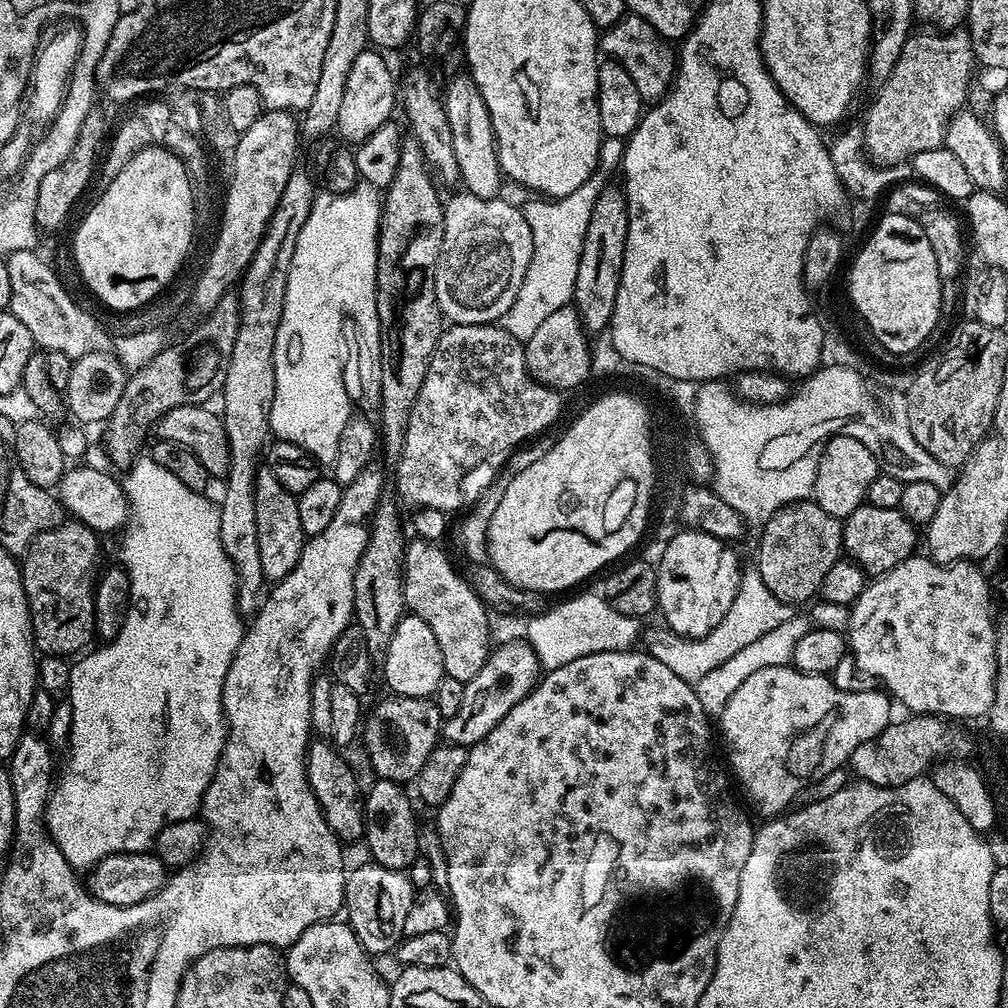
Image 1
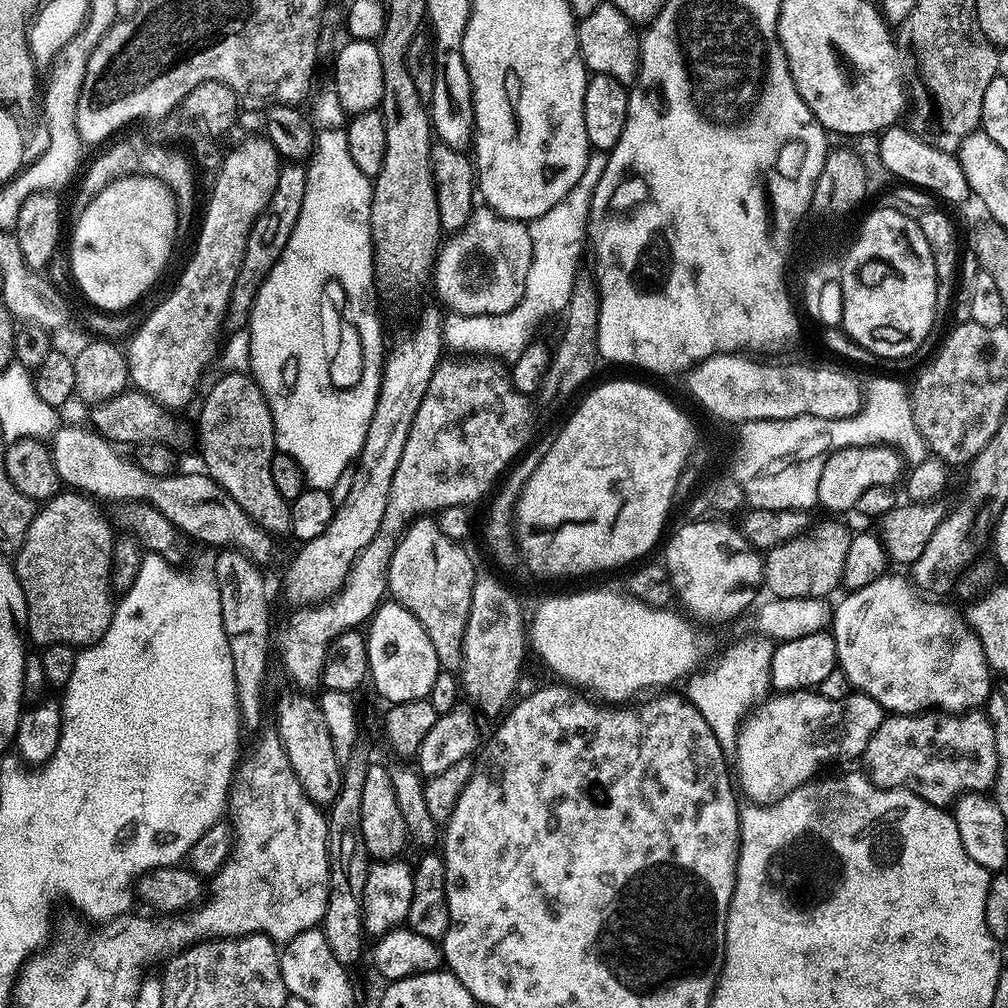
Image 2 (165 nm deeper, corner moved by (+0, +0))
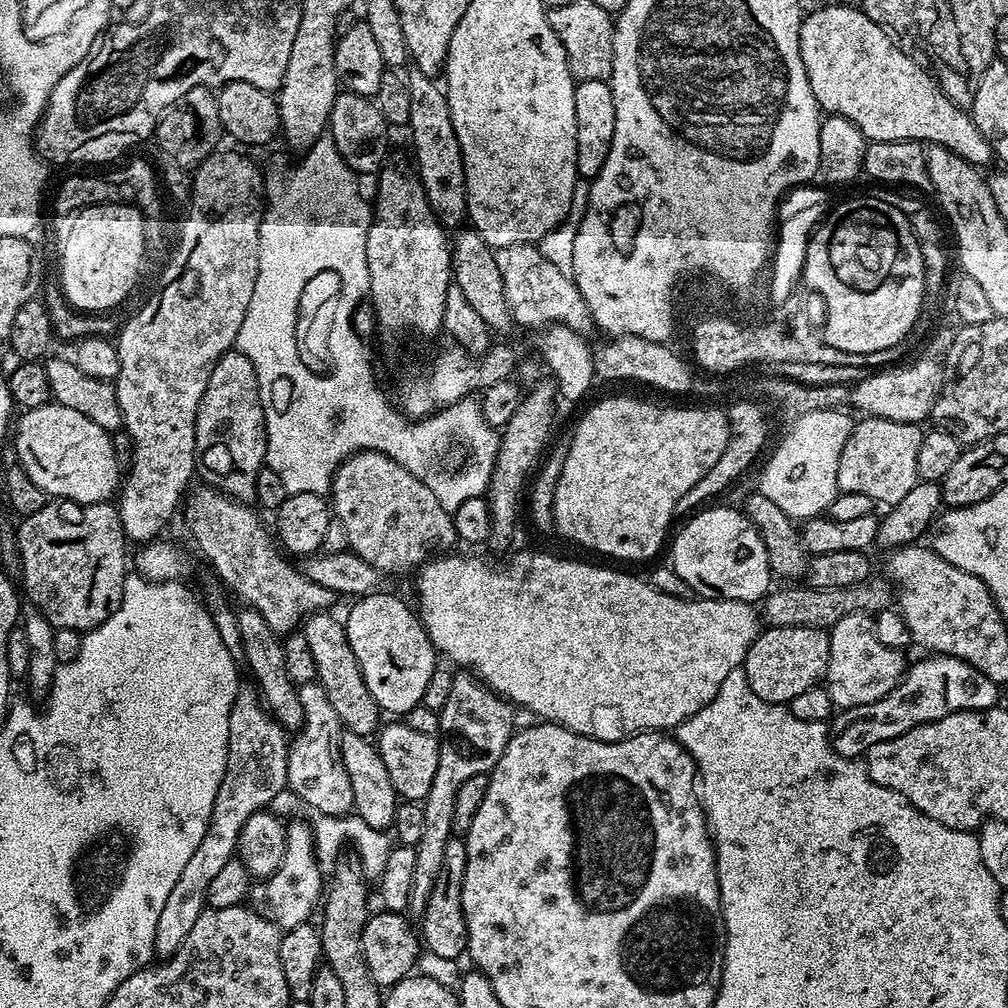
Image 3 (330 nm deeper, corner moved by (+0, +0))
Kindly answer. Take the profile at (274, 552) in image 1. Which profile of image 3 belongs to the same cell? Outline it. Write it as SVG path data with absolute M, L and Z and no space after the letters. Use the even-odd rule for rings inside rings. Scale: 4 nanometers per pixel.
M238 350L228 352L214 366L210 382L206 382L206 394L196 415L196 472L205 485L225 492L233 500L252 502L256 499L254 482L258 482L258 470L265 467L264 455L268 449L268 431L264 425L264 407L260 401L260 387L254 366L246 354Z

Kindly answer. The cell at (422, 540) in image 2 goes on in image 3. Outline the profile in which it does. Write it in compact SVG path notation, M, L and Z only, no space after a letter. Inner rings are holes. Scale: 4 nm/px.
M356 452L350 458L346 458L332 476L330 508L335 519L340 520L346 529L349 549L359 554L380 574L419 569L437 551L435 548L443 540L456 540L452 513L442 508L442 504L429 486L424 485L409 470L403 469L398 462L388 458L385 453Z

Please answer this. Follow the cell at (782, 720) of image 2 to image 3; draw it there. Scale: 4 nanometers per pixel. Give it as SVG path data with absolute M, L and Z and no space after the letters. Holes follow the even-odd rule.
M928 654L925 657L925 660L907 669L904 679L894 690L890 690L890 694L873 704L845 708L831 721L830 739L834 751L843 756L860 758L870 746L898 738L919 724L929 724L955 712L984 712L988 708L997 707L999 700L996 699L1001 689L993 680L986 678L986 674L971 668L965 660L956 656Z

